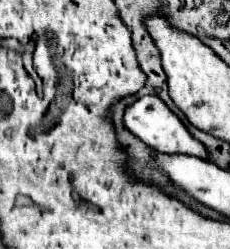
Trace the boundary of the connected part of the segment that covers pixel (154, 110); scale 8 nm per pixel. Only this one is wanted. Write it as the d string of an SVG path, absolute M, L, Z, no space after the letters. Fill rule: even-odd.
M143 96L143 98L139 98L131 108L127 108L123 120L125 120L125 126L137 138L141 138L147 146L155 148L161 154L189 154L189 156L197 156L201 160L209 160L207 148L197 138L193 138L189 134L189 130L181 124L181 120L157 96Z

